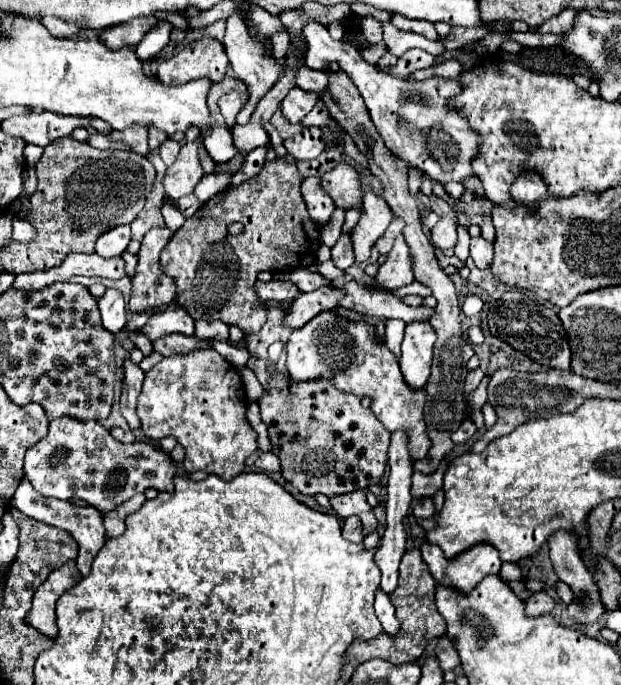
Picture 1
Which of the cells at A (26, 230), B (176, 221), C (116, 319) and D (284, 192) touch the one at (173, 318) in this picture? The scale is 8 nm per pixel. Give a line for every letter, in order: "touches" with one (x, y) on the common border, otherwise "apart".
A: apart
B: apart
C: apart
D: touches (188, 314)

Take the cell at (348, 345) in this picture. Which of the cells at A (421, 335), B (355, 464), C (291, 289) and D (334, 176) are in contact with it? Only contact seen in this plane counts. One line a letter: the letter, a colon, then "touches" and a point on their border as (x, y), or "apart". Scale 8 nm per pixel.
A: touches (404, 379)
B: touches (326, 380)
C: apart
D: apart

